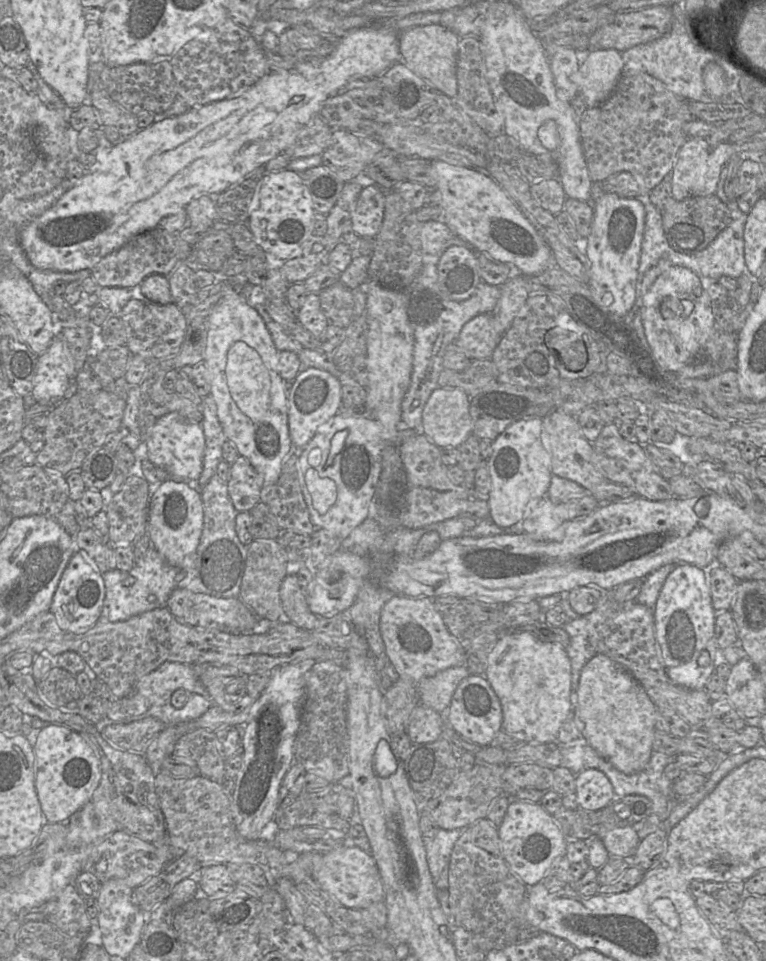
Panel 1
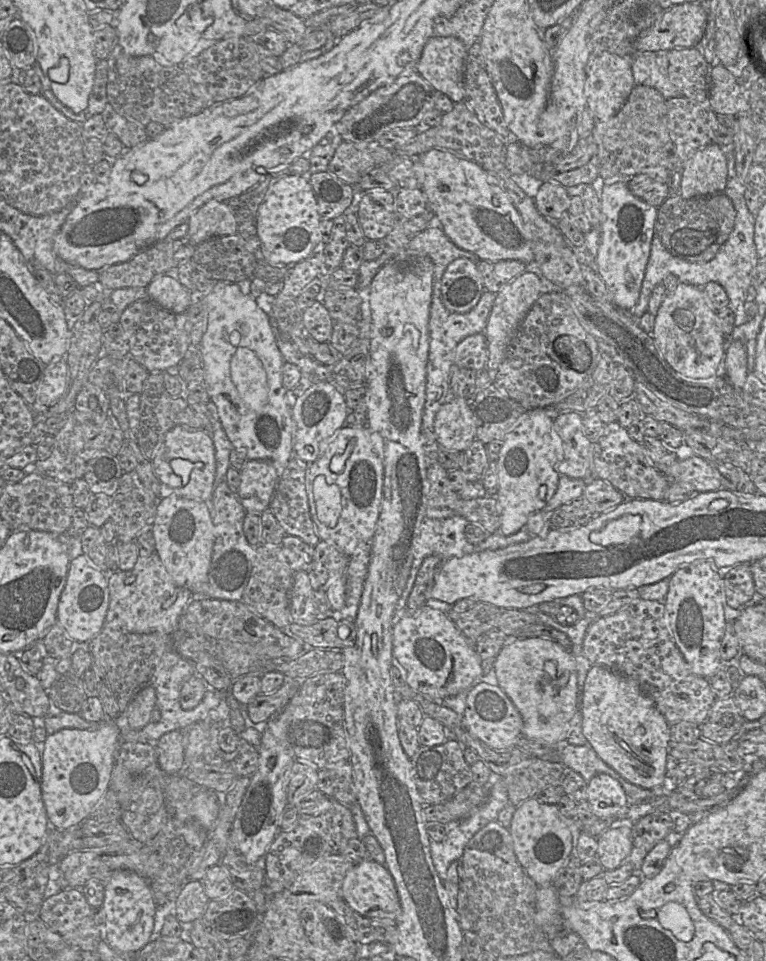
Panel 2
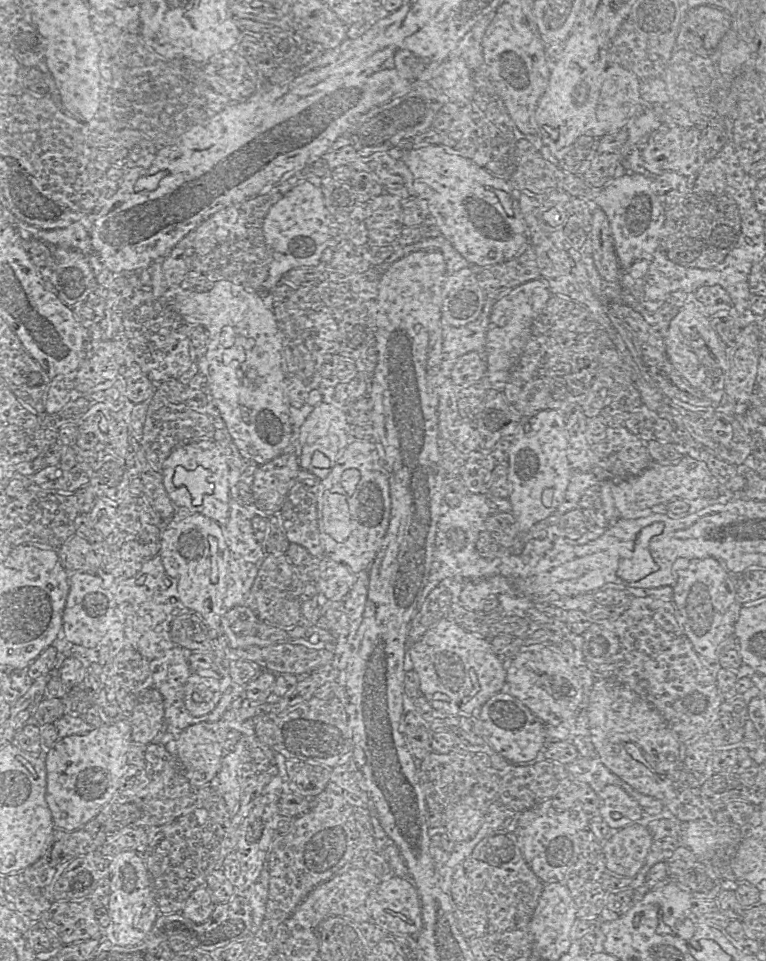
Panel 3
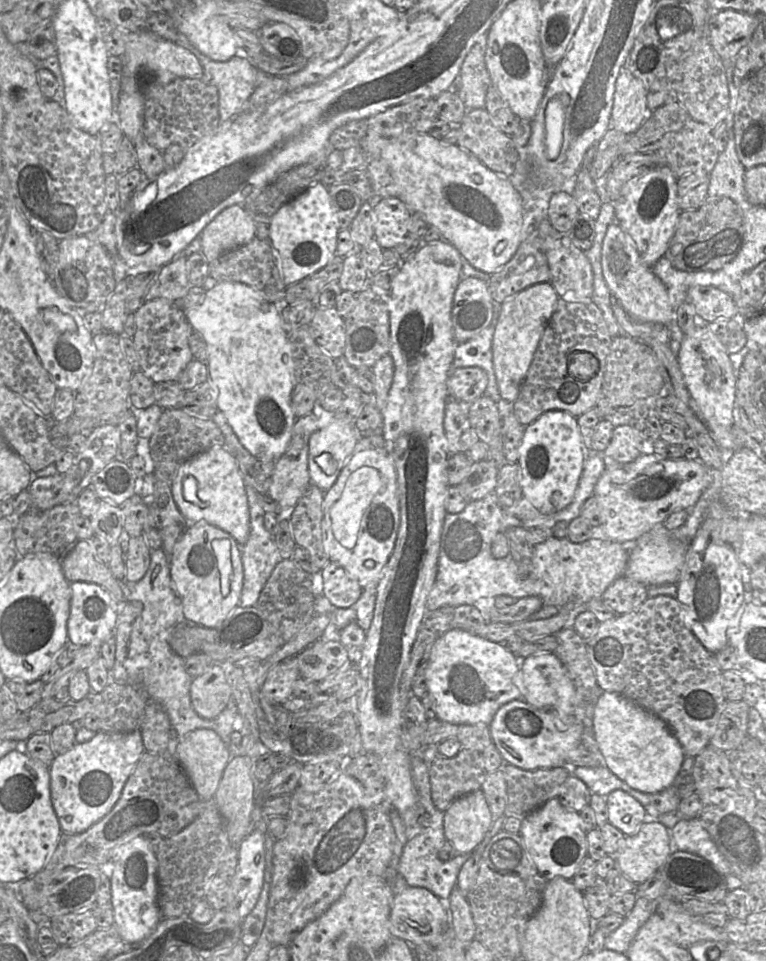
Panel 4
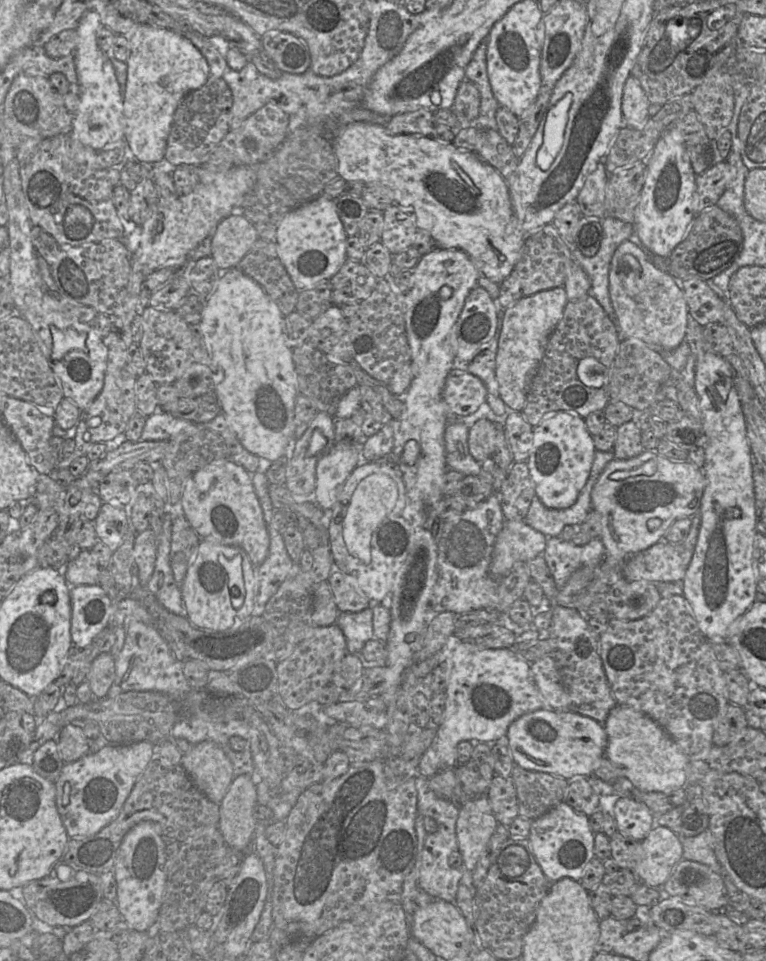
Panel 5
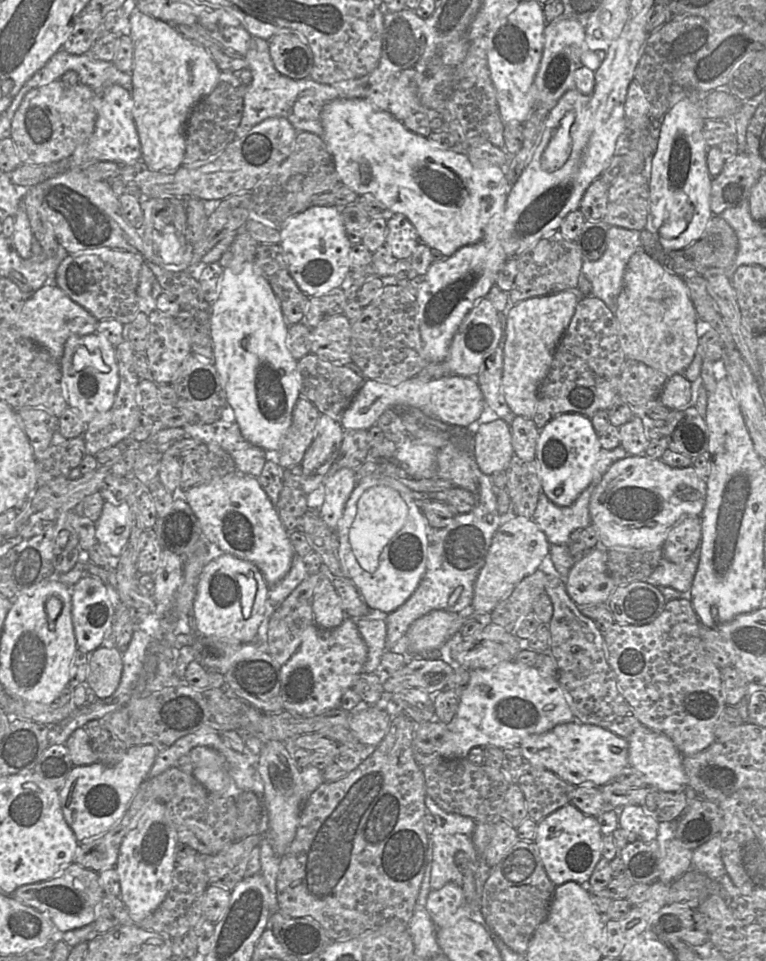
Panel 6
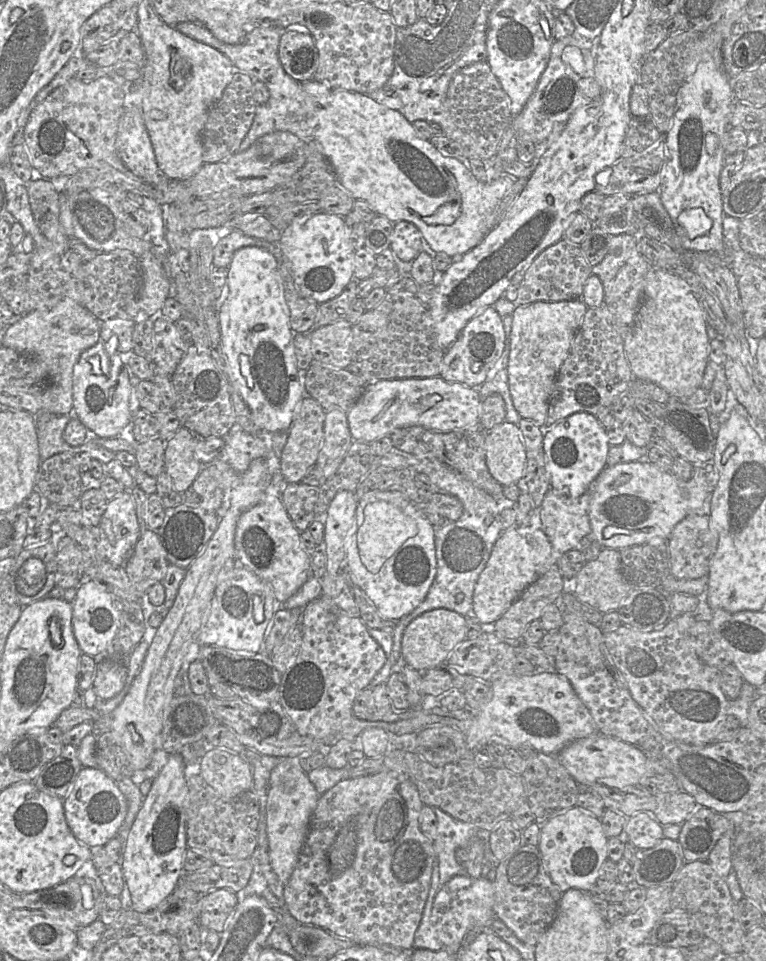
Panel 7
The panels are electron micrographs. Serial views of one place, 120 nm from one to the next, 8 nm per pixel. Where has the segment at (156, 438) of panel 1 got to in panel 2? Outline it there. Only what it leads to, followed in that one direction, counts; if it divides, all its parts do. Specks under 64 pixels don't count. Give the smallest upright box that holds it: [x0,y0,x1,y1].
[152,425,216,502]

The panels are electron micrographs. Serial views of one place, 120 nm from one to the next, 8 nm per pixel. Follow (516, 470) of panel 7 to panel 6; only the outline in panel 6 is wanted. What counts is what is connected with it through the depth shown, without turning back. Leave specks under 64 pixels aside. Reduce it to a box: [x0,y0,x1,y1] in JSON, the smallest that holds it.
[470,419,514,476]

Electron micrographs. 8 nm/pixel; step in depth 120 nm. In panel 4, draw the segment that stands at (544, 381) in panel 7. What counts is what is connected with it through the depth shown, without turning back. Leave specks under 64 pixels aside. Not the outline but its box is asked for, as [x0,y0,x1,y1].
[492,282,558,404]

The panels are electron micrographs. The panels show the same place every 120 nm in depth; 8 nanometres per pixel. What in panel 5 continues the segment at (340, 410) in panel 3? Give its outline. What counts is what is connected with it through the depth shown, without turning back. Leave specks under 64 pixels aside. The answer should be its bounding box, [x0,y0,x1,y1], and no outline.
[316,445,360,510]

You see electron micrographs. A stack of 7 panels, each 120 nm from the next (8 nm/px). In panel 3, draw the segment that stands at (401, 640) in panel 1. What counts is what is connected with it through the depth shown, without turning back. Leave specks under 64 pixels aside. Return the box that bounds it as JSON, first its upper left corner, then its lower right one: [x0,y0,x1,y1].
[408,617,506,716]

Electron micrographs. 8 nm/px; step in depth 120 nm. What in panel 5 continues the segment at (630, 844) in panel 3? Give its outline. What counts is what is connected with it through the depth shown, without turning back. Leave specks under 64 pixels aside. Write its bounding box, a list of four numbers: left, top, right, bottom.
[632,825,683,888]

